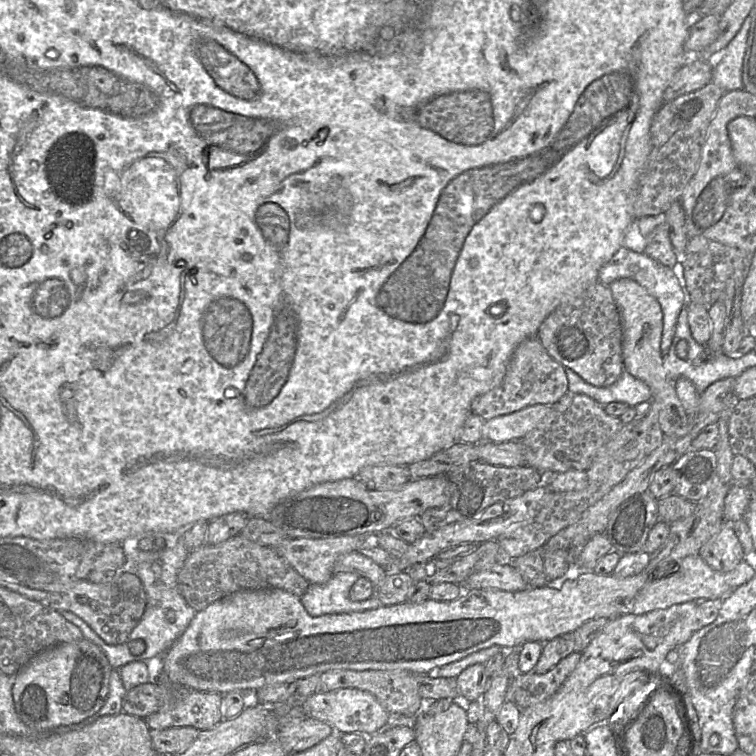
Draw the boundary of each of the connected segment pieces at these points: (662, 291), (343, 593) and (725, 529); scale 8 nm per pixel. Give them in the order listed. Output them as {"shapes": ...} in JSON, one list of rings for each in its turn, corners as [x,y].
{"shapes":[[[[624,245],[615,253],[610,261],[601,267],[598,273],[599,281],[607,286],[620,278],[628,278],[636,281],[659,302],[663,313],[661,353],[664,356],[671,347],[679,314],[682,308],[687,305],[689,296],[685,295],[678,278],[671,268],[660,264],[644,253],[634,252]]],[[[335,573],[325,584],[310,584],[301,602],[312,617],[376,610],[382,606],[378,598],[353,601],[349,592],[360,577],[355,573]]],[[[725,522],[719,533],[701,547],[699,556],[713,570],[729,572],[744,560],[744,550],[732,525]]]]}

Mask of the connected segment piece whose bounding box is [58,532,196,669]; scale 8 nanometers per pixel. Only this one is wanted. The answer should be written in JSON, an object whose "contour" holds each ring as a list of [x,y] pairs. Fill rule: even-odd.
{"contour":[[[180,533],[171,535],[169,545],[162,550],[137,550],[132,571],[140,579],[144,588],[146,608],[142,618],[128,635],[125,642],[118,645],[107,644],[80,617],[69,611],[58,611],[67,621],[79,628],[85,639],[90,640],[101,648],[113,669],[119,669],[130,662],[145,662],[154,657],[161,657],[185,631],[196,614],[196,611],[187,604],[177,589],[177,576],[189,553],[180,540]],[[136,640],[143,640],[146,645],[145,651],[140,655],[133,655],[130,651],[130,644]]]}

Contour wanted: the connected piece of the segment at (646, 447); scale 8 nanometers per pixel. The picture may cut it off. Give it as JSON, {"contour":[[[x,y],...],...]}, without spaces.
{"contour":[[[568,391],[558,401],[547,404],[548,412],[542,420],[529,431],[520,441],[526,450],[526,466],[543,473],[543,485],[548,485],[548,477],[552,474],[569,470],[586,471],[588,486],[580,491],[555,492],[549,491],[540,502],[540,509],[534,522],[550,536],[574,524],[585,510],[593,506],[620,484],[626,476],[638,467],[664,440],[664,433],[659,425],[659,406],[651,402],[650,411],[639,421],[634,419],[624,425],[619,417],[610,416],[604,406],[585,394]]]}

